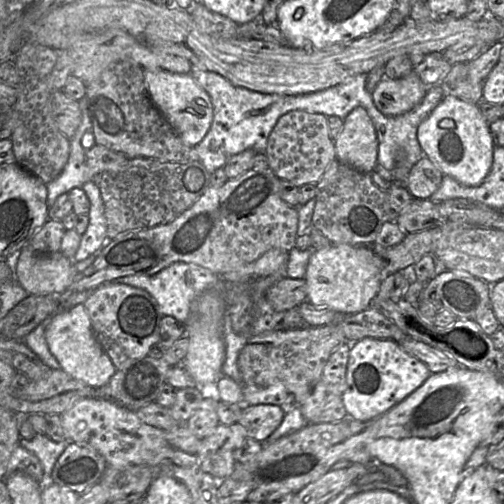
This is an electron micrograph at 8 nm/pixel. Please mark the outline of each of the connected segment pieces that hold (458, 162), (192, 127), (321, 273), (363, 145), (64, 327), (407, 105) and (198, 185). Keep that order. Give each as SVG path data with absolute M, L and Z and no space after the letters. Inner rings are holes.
M444 96L439 105L421 122L418 141L431 161L444 173L466 186L480 185L493 164L494 142L488 121L478 104L455 96Z
M145 70L147 94L183 144L197 145L206 135L213 119L213 106L207 92L191 74L177 74L165 70Z
M337 244L312 249L304 276L306 301L339 314L353 314L371 306L381 283L383 263L368 245Z
M363 107L354 108L343 120L343 127L334 140L336 158L364 173L375 170L378 163L378 139L374 124Z
M83 304L52 315L46 327L45 339L50 352L59 362L61 369L72 378L91 387L104 386L117 370L98 342L92 330L90 317Z
M411 71L408 76L401 79L390 79L385 75L372 92L375 106L386 116L398 116L413 110L424 99L429 86L425 85L420 77Z
M136 157L96 180L105 207L107 240L157 225L167 224L190 208L210 187L210 173L199 160L187 163Z

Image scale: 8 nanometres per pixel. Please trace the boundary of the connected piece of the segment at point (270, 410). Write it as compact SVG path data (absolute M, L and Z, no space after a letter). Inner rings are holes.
M242 405L237 423L243 427L247 437L263 443L278 428L284 416L280 405Z

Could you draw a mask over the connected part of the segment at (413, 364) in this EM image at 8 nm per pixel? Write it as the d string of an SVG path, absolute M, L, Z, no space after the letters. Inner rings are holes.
M362 338L351 342L346 388L341 396L348 417L371 422L406 399L431 375L428 367L392 339Z

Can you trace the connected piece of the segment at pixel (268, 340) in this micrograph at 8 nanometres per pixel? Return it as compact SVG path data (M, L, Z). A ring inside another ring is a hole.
M329 324L251 335L237 360L241 386L266 387L281 382L288 393L295 396L299 406L309 396L315 384L322 380L323 369L333 350L343 343L348 343L343 332Z

